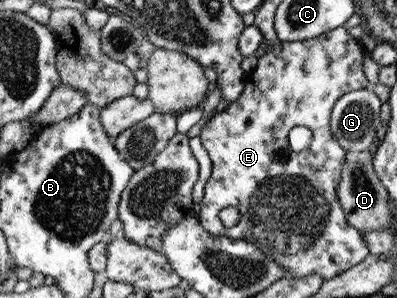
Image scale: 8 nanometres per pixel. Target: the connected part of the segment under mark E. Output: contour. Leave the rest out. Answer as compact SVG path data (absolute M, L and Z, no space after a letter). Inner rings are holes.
M340 26L324 34L318 35L316 38L292 42L278 42L257 58L254 70L251 70L251 72L247 74L247 86L242 89L240 96L236 98L236 101L228 103L220 113L215 112L211 119L201 128L199 133L202 148L206 150L206 154L208 154L211 164L210 176L204 184L202 198L198 203L199 213L196 216L200 226L202 226L206 232L218 237L223 236L238 241L242 240L249 242L250 245L254 245L258 250L261 250L261 253L272 257L273 261L276 261L280 265L280 268L286 271L292 278L317 274L322 280L328 280L344 272L346 269L349 269L351 266L354 266L368 256L369 252L361 236L361 232L345 221L345 212L337 201L335 190L339 181L339 172L349 154L338 144L338 142L336 142L336 139L330 132L329 125L331 109L342 94L352 92L352 90L367 88L369 86L369 82L364 76L362 66L365 55L366 50L360 46L358 40L354 39L348 34L344 27ZM294 126L306 126L306 128L309 128L312 137L308 147L299 152L294 152L290 149L286 137L288 130L294 128ZM226 206L236 208L239 214L238 221L230 228L224 227L222 223L220 223L220 219L218 219L218 211L222 210L222 208L226 208Z

